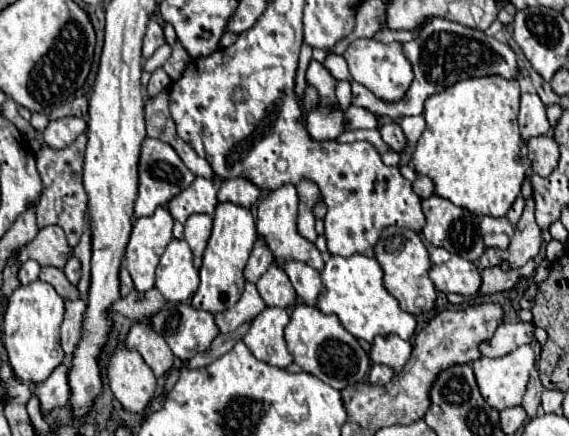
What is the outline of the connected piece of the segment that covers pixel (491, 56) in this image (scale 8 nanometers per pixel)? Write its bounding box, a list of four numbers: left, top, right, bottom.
[352,22,518,116]

